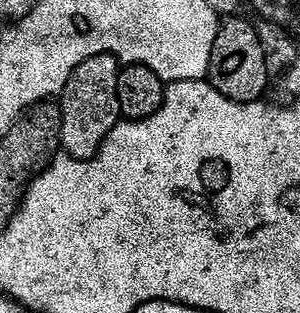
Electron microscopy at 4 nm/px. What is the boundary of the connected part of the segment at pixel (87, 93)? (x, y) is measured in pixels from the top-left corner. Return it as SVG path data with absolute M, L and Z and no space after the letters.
M114 55L91 57L71 73L71 81L59 97L61 151L71 159L94 159L103 141L122 118L119 105L119 73L122 64Z

